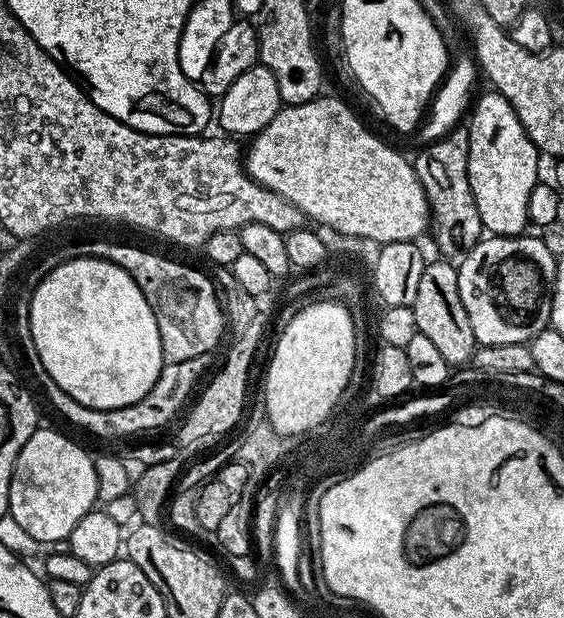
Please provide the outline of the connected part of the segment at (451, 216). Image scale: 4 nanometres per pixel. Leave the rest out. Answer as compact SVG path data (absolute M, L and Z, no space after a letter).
M457 124L448 131L442 138L427 143L423 147L417 158L414 158L416 175L424 189L424 195L428 201L428 212L430 215L430 235L436 241L436 246L441 250L441 255L452 256L448 254L463 255L472 249L482 237L482 227L480 217L478 216L478 204L474 204L474 192L470 188L468 179L468 128L467 125Z

